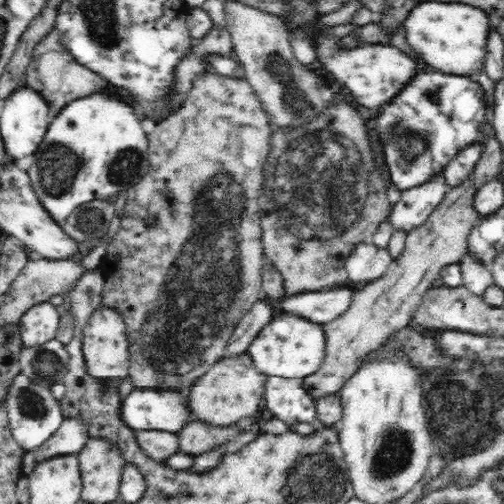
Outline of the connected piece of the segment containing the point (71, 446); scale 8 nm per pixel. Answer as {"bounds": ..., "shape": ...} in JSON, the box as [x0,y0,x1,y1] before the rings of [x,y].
{"bounds":[24,417,90,474],"shape":[[[65,417],[56,432],[38,448],[25,453],[24,474],[32,472],[38,463],[60,455],[77,455],[90,438],[85,424],[78,417]]]}

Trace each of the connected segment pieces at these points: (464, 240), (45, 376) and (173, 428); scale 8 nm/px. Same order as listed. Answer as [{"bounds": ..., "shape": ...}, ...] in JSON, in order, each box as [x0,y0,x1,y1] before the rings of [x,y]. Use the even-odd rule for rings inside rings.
[{"bounds":[303,137,503,399],"shape":[[[488,137],[483,143],[483,156],[474,168],[473,174],[464,178],[458,186],[449,186],[447,193],[424,224],[407,232],[404,251],[393,258],[384,276],[362,289],[354,291],[349,310],[337,319],[323,324],[326,335],[325,356],[320,368],[303,378],[303,387],[311,398],[319,399],[338,393],[343,384],[362,364],[364,356],[385,343],[394,332],[406,327],[412,321],[422,297],[430,290],[440,269],[447,264],[459,263],[468,250],[470,231],[483,217],[474,208],[474,197],[478,189],[497,178],[503,166],[501,144],[495,137]]]},{"bounds":[19,338,69,389],"shape":[[[54,338],[44,344],[23,347],[19,363],[23,375],[50,389],[54,384],[63,383],[69,367],[69,352],[65,344]]]},{"bounds":[121,388,195,434],"shape":[[[152,388],[133,389],[121,402],[121,419],[134,431],[158,429],[178,434],[190,421],[195,420],[187,400],[174,392],[156,392]]]}]

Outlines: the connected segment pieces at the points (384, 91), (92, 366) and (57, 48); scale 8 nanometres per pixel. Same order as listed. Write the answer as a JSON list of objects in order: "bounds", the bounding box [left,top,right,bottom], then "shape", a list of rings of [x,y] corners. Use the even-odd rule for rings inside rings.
[{"bounds":[318,34,421,109],"shape":[[[324,34],[318,38],[318,58],[324,64],[324,68],[336,76],[336,80],[346,84],[346,88],[352,92],[354,100],[360,102],[360,106],[376,107],[376,109],[389,105],[398,93],[410,84],[410,80],[419,73],[421,68],[416,60],[393,45],[370,44],[370,46],[354,48],[354,50],[340,50],[338,42],[326,38]]]},{"bounds":[82,305,130,380],"shape":[[[99,305],[90,316],[87,325],[82,330],[82,350],[86,361],[87,374],[101,380],[124,378],[129,375],[130,342],[126,340],[126,323],[123,316],[116,311]]]},{"bounds":[23,29,125,114],"shape":[[[56,29],[48,32],[41,39],[41,42],[36,44],[30,65],[27,68],[23,84],[36,90],[36,93],[42,94],[42,97],[46,99],[46,103],[51,106],[53,114],[60,111],[62,106],[66,106],[74,100],[103,89],[114,89],[123,98],[125,97],[123,90],[118,90],[101,75],[97,75],[92,70],[77,64],[76,60],[64,47],[60,32]]]}]

